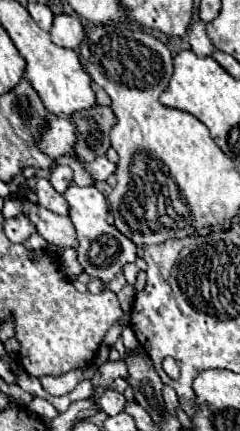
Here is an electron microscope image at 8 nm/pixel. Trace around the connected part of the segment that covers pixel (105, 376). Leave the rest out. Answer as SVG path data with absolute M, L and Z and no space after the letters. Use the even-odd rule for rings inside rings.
M108 361L108 363L100 365L92 379L92 383L96 387L96 395L100 395L104 389L108 389L116 377L128 377L128 369L126 369L124 361Z

